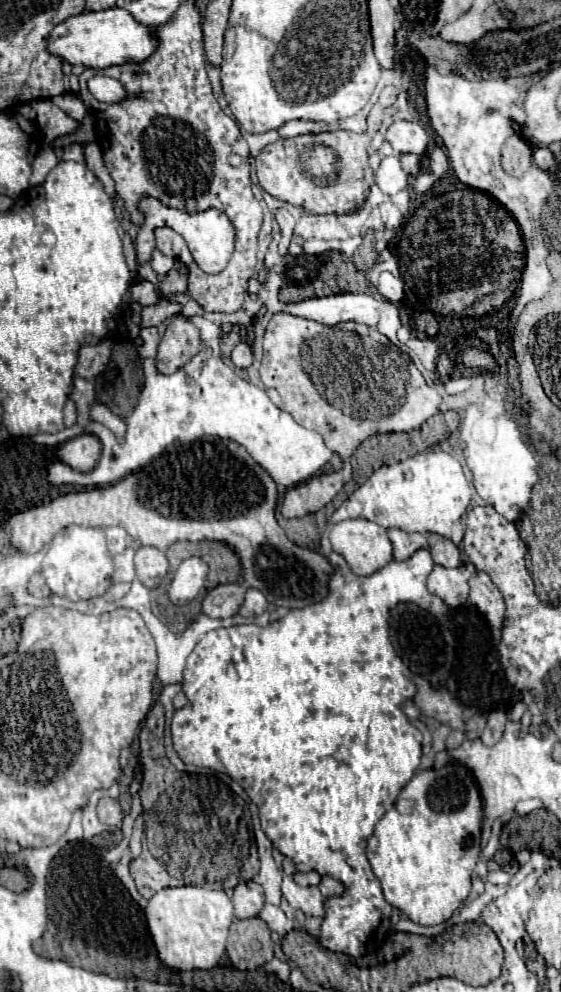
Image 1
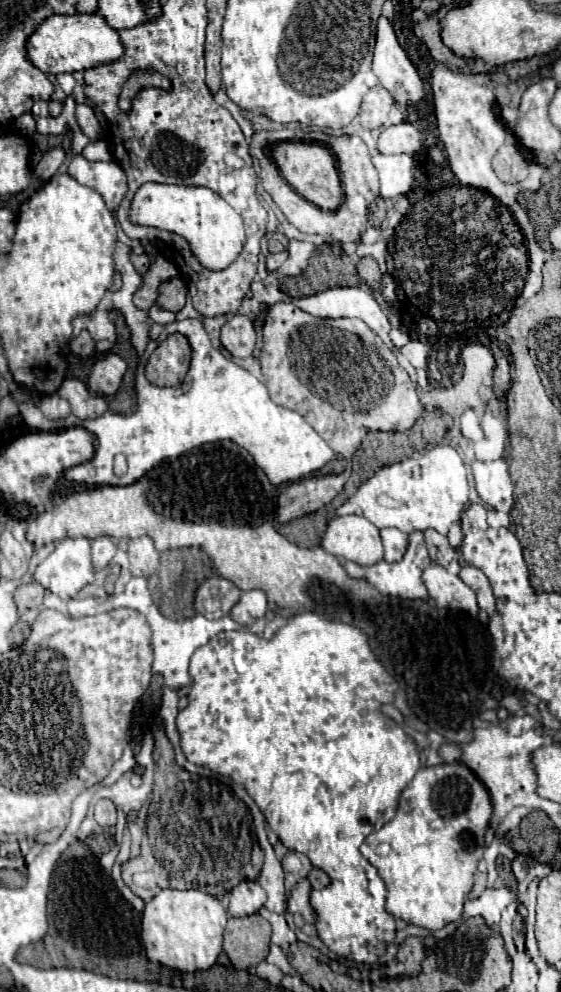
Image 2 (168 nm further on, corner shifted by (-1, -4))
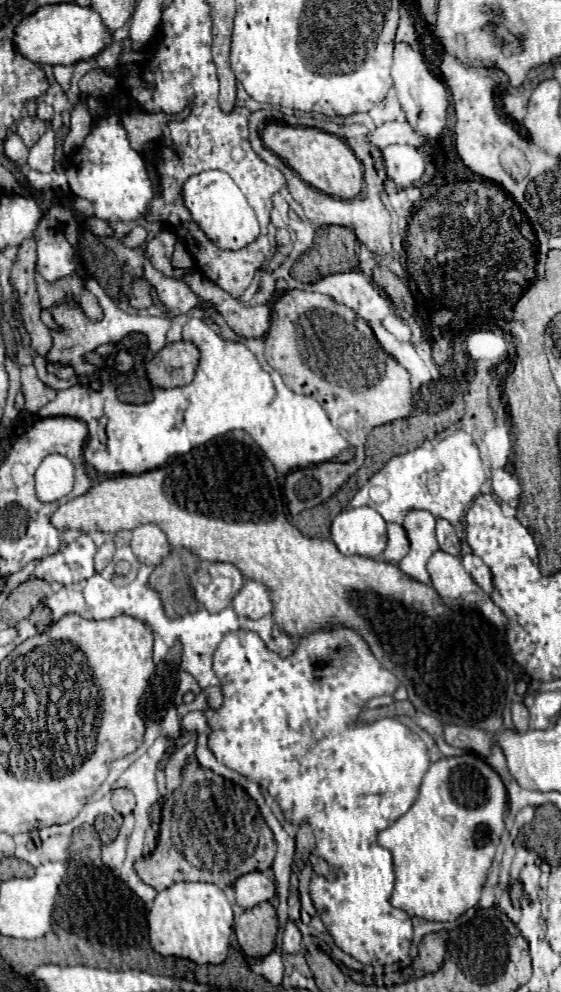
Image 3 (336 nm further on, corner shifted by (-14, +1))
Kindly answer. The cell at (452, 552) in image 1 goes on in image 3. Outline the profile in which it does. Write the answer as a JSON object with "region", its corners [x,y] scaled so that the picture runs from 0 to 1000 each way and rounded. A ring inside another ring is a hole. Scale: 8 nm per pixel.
{"region":[[[791,523],[777,525],[777,541],[781,541],[788,555],[795,555],[802,559],[820,559],[820,555],[824,555],[820,543],[799,525],[791,525]]]}

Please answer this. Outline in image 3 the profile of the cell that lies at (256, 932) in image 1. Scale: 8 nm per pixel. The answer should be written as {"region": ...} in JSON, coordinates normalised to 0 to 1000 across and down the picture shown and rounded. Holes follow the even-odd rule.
{"region":[[[481,910],[439,916],[417,932],[424,951],[442,965],[474,965],[492,955],[496,924]]]}

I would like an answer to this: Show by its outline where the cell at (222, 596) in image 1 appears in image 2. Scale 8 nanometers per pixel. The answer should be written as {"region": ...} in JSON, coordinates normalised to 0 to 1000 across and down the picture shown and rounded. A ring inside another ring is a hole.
{"region":[[[376,581],[369,583],[348,599],[348,615],[365,623],[394,623],[408,619],[412,611],[430,603],[430,595],[405,583]]]}

